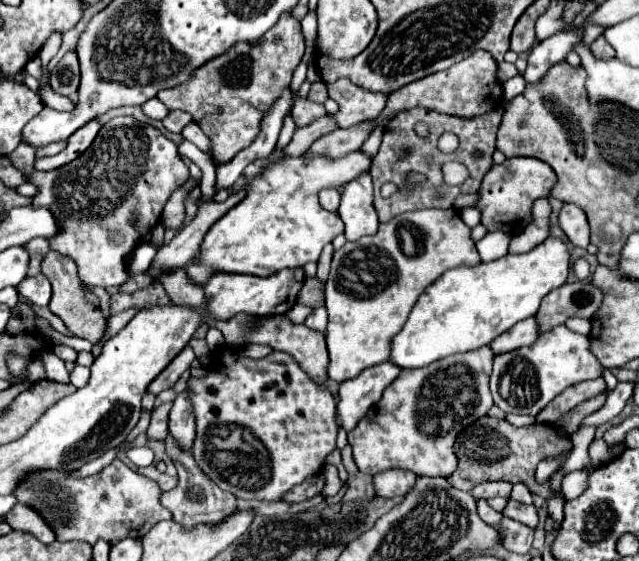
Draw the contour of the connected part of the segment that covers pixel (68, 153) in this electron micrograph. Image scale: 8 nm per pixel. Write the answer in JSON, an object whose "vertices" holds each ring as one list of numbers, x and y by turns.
{"vertices":[[97,119,95,121,89,121,87,125,83,125,83,129,77,129,67,139,67,147,61,153,57,153,53,157,43,157,43,159,35,161,35,167,37,169,43,169,43,171,45,169,49,171,49,169,57,169,57,167,61,167,65,163,71,163,73,159,77,159,93,143,93,139,99,133,99,129,101,129,101,125,99,125]]}

